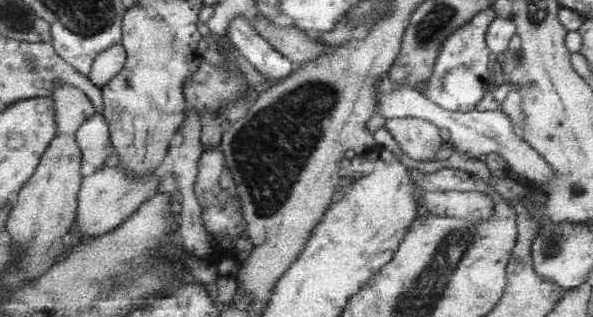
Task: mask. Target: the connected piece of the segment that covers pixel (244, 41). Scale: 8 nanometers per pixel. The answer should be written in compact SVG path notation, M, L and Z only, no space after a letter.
M244 16L235 17L227 37L243 57L266 80L286 79L297 70L295 63L279 52Z

